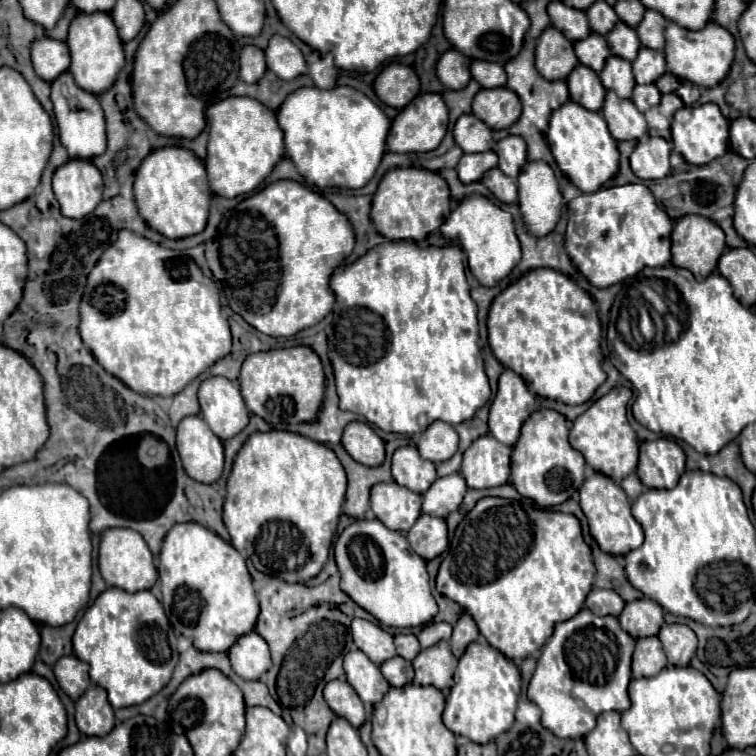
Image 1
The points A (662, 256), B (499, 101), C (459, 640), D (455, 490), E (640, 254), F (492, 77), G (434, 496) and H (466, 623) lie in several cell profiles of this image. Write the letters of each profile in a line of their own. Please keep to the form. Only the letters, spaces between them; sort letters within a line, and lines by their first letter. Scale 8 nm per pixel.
A E
B
C H
D G
F

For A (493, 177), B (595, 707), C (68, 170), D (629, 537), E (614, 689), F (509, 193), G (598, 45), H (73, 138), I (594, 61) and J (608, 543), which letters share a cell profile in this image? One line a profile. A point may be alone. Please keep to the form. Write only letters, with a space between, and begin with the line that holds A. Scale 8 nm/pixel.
A F
B E
C
D J
G I
H

